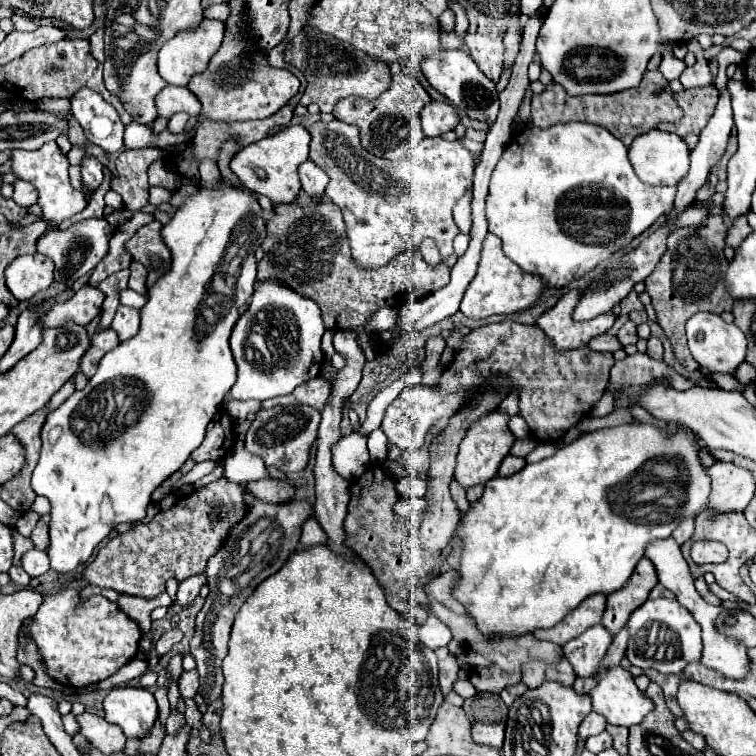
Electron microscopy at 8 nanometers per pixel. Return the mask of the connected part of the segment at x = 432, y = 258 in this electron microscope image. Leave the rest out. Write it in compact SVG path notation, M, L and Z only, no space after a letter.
M426 238L422 241L419 251L429 265L436 266L441 262L439 250L435 242L430 238Z

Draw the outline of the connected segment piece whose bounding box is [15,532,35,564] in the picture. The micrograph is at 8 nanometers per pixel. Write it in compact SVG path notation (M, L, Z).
M15 532L15 534L17 534L17 542L15 542L15 564L21 564L21 558L25 556L25 552L33 550L35 546L33 546L31 538L23 538L23 536L19 536L19 532Z

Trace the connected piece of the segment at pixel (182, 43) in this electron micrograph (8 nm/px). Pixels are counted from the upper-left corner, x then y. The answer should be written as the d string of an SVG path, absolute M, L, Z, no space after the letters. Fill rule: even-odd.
M203 18L199 26L181 30L171 40L167 40L159 50L159 74L163 76L163 80L167 80L173 86L185 86L193 74L197 74L199 70L205 70L209 58L219 50L223 42L223 32L225 28L219 20Z

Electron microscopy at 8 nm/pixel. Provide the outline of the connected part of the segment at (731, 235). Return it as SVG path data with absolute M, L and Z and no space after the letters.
M739 216L739 218L735 218L733 224L729 226L725 244L731 246L731 248L739 248L739 244L747 238L749 232L751 232L751 228L749 228L749 224L747 224L747 218L745 218L745 216Z

